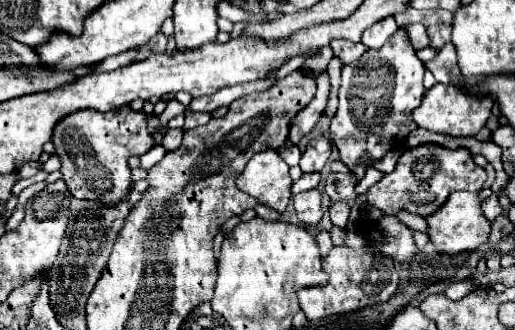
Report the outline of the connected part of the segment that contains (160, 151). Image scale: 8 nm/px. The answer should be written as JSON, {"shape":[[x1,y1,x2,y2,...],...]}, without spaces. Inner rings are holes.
{"shape":[[155,145,143,157,139,157,141,159,141,169,151,169,153,165,157,165,163,159,163,155,165,155,165,149,161,145]]}

